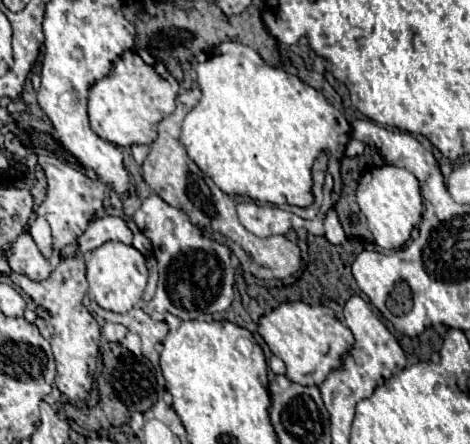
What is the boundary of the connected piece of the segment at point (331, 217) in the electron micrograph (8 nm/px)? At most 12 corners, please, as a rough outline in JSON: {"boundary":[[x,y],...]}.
{"boundary":[[334,210],[324,218],[324,236],[332,244],[342,244],[346,234]]}

